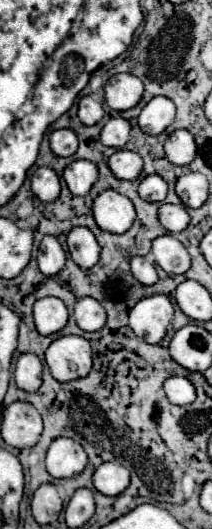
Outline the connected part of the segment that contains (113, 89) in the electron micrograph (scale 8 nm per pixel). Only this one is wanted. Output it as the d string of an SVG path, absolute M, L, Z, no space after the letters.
M117 73L105 85L105 101L115 111L131 109L143 95L143 83L131 73Z

